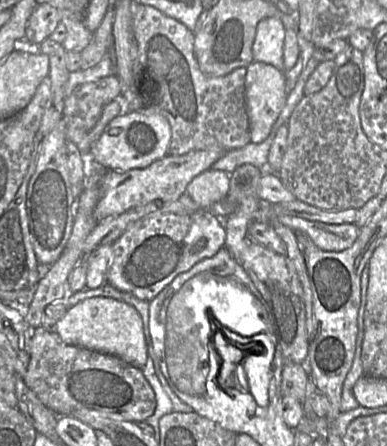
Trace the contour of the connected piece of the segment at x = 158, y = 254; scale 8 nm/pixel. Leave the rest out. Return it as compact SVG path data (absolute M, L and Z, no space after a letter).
M207 209L185 215L151 213L130 225L113 242L113 258L107 272L107 283L141 300L151 301L178 274L214 256L224 246L225 239L223 220Z

